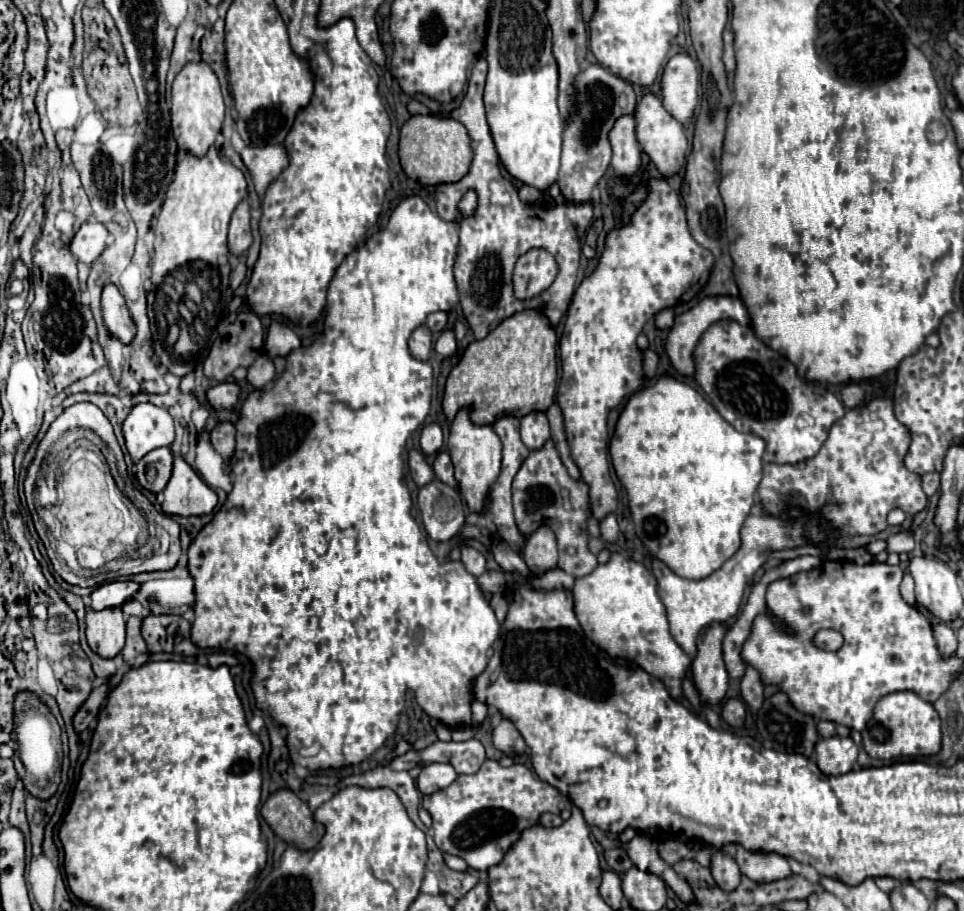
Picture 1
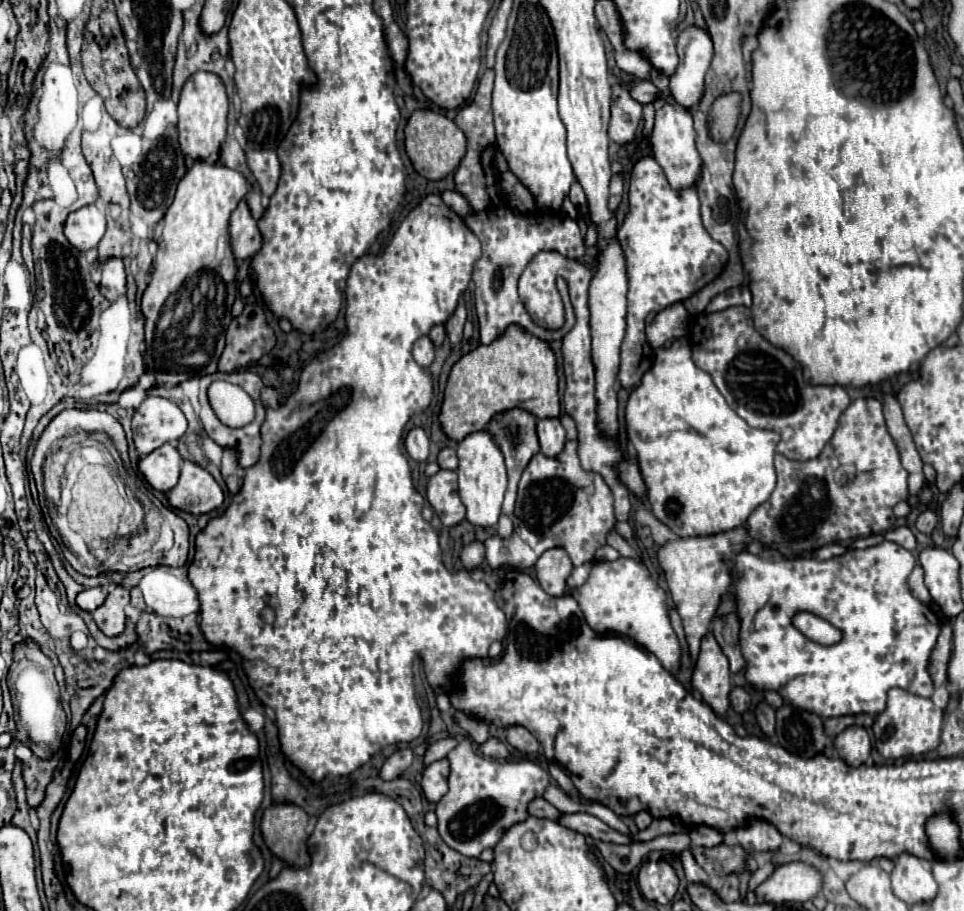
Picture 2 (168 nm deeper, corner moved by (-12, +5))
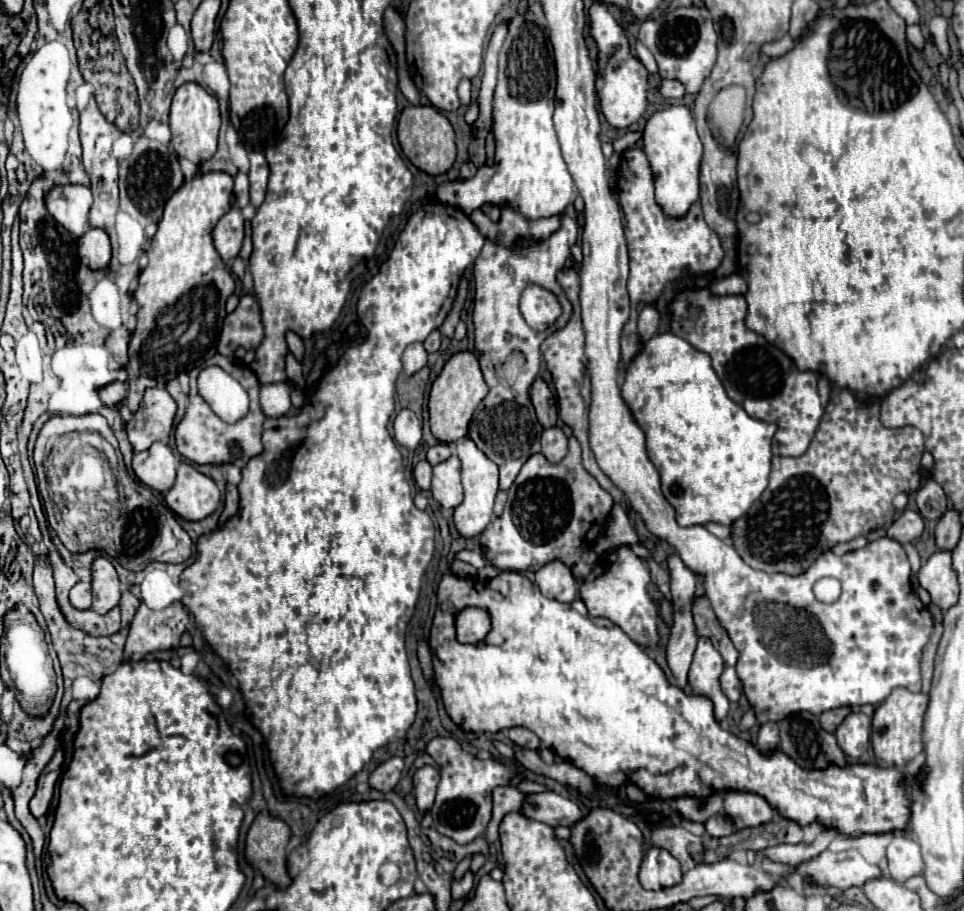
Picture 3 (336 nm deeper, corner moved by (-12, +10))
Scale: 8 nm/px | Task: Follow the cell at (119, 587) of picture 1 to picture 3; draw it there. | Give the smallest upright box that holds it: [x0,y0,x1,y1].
[70,581,92,609]

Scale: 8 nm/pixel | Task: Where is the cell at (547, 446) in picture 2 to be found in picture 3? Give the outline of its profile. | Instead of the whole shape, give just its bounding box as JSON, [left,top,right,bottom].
[542,427,568,463]

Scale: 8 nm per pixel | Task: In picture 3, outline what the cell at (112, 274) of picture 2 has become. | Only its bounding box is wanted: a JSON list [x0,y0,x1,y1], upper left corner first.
[78,227,110,269]

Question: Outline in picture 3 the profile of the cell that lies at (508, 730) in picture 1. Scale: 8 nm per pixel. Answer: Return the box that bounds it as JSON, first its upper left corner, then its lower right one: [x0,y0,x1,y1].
[508,727,540,749]

